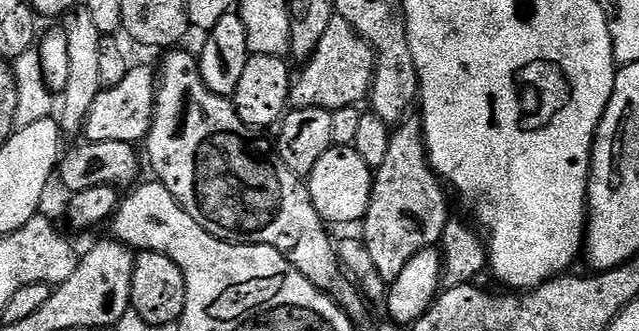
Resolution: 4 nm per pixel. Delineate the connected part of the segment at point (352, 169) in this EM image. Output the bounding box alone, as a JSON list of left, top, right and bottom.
[306,146,373,225]

